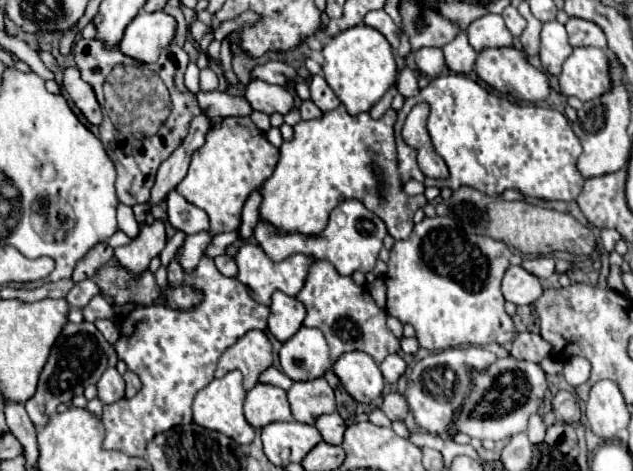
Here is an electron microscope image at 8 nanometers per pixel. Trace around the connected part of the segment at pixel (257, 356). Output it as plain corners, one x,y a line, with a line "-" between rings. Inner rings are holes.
253,329
221,355
215,377
223,377
225,373
239,369
243,373
243,387
249,391
257,383
259,373
271,367
271,363
271,341
263,331

